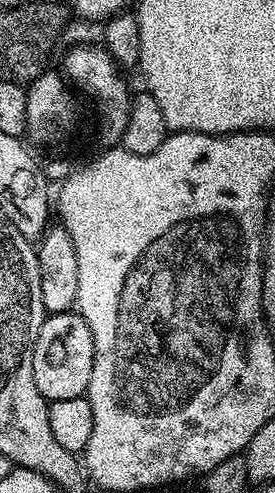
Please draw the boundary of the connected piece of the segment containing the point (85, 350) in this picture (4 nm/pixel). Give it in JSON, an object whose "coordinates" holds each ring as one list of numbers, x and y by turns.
{"coordinates":[[77,311,55,312,47,315,46,321,40,326,40,334,36,334,36,346,32,350,32,378,36,378,36,390,40,390,40,394,49,402,51,400,59,400,60,398,76,398,77,396,86,396,86,387,90,384,92,378,92,366,94,365,94,339,92,338,92,330,88,326,88,322]]}

